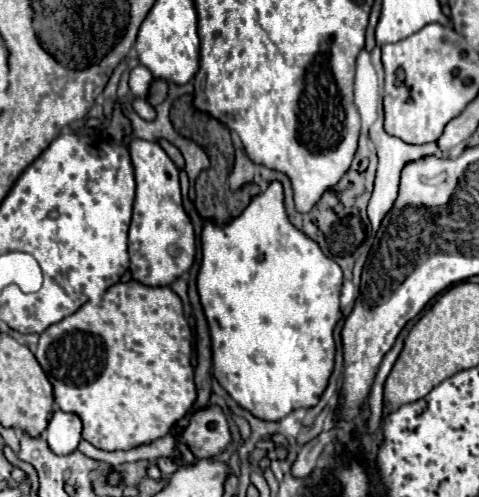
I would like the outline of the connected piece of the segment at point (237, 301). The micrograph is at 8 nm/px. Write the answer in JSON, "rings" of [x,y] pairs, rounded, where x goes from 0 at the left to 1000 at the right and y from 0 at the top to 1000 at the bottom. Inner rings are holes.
{"rings":[[[568,366],[559,382],[539,390],[480,451],[459,459],[430,447],[422,463],[413,592],[438,652],[447,757],[501,821],[543,845],[580,849],[610,825],[664,813],[697,744],[701,692],[693,668],[714,640],[710,579],[710,535],[676,515],[656,483],[605,451],[585,366]],[[539,511],[555,511],[555,523],[539,527]]]}

